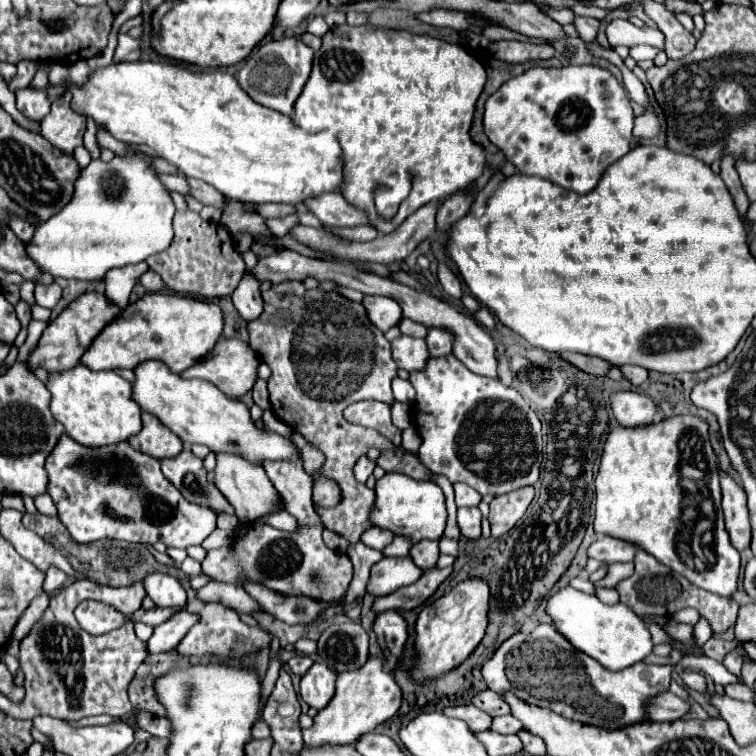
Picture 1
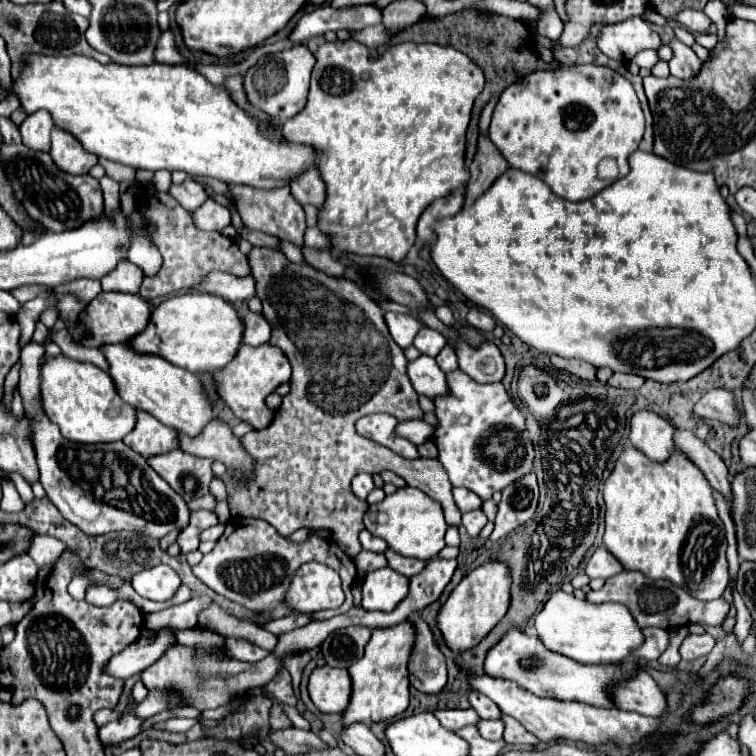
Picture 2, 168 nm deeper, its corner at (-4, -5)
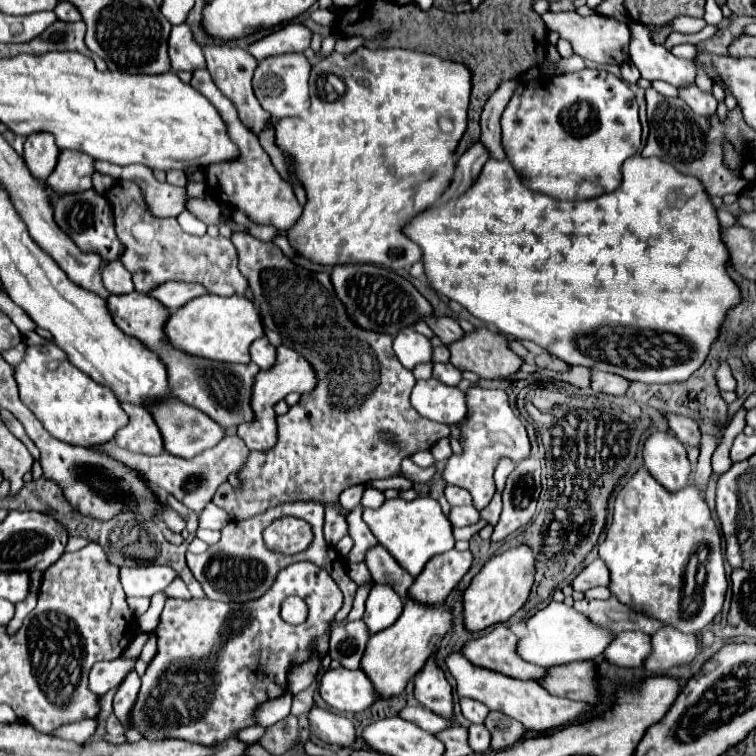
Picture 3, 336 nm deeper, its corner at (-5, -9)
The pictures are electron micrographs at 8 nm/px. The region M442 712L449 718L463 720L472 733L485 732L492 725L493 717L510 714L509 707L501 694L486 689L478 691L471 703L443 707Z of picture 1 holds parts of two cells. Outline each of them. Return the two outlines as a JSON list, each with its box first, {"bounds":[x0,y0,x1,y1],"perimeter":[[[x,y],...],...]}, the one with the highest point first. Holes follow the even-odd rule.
[{"bounds":[471,689,510,717],"perimeter":[[[486,689],[478,691],[472,697],[471,704],[480,708],[480,711],[486,712],[491,717],[504,716],[510,714],[509,707],[504,700],[501,699],[501,694],[497,694],[493,690]]]},{"bounds":[442,703,493,733],"perimeter":[[[471,703],[443,707],[442,712],[449,718],[463,720],[472,733],[485,732],[492,725],[493,717]]]}]

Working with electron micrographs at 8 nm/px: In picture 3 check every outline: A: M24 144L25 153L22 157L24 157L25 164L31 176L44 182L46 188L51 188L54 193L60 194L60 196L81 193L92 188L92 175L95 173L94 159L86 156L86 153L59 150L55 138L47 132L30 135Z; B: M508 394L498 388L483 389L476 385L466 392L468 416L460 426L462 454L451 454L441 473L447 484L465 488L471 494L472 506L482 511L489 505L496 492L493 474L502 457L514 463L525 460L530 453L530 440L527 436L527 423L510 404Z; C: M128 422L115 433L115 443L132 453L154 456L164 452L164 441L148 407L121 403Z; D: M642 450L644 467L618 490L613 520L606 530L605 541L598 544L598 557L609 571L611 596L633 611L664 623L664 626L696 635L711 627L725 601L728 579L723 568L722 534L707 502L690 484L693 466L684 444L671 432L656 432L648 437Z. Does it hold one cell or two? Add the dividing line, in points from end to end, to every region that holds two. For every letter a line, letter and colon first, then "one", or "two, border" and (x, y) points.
A: two, border (60, 150), (56, 164), (45, 179), (45, 182)
B: one
C: one
D: two, border (643, 467), (670, 492), (677, 492), (690, 485)

